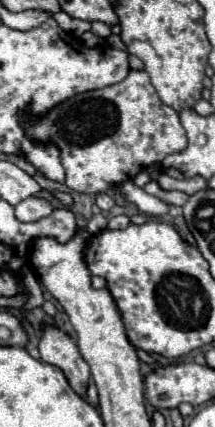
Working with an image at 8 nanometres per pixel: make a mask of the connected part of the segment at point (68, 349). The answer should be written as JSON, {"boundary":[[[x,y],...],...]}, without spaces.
{"boundary":[[[45,325],[43,335],[39,339],[39,353],[45,363],[55,365],[65,373],[75,393],[85,397],[87,383],[91,379],[89,365],[85,363],[77,345],[67,333],[63,333],[57,325]]]}

